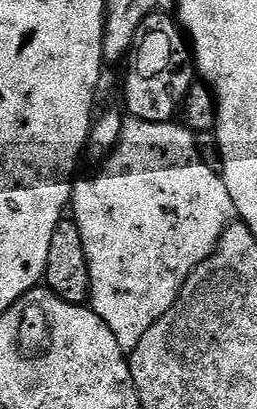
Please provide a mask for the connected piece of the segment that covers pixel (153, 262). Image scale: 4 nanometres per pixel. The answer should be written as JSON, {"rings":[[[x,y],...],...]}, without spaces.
{"rings":[[[128,120],[121,131],[119,142],[115,144],[115,148],[110,156],[104,160],[108,161],[100,167],[99,174],[96,177],[87,177],[84,181],[83,178],[76,180],[75,187],[71,191],[69,209],[73,214],[77,227],[80,229],[81,243],[84,244],[84,253],[90,271],[90,308],[94,309],[98,316],[114,332],[118,345],[126,353],[134,350],[153,323],[161,315],[165,315],[165,311],[169,311],[169,307],[173,307],[173,303],[179,297],[179,293],[189,279],[190,273],[194,271],[194,268],[199,263],[213,255],[222,233],[237,217],[233,195],[229,195],[229,187],[225,187],[220,170],[216,166],[214,169],[213,166],[207,165],[206,159],[199,154],[199,145],[195,140],[197,140],[196,134],[183,123],[172,123],[169,121],[153,123],[152,121]]]}

